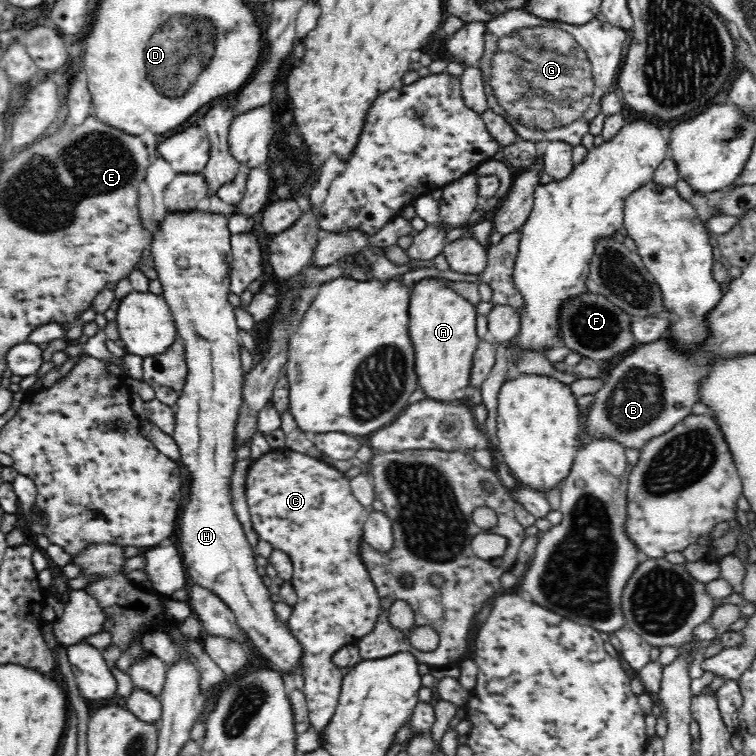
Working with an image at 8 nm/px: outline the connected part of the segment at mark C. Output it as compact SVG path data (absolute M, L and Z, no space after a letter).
M285 447L271 450L253 462L247 474L246 496L259 539L269 542L274 550L282 550L288 554L293 563L291 582L298 599L292 608L292 616L286 623L305 649L302 665L302 676L305 678L303 693L308 703L311 725L317 734L322 735L336 712L343 682L341 668L334 664L333 657L344 646L357 645L360 638L370 634L376 628L381 613L376 588L360 555L364 524L369 513L354 496L350 480L343 473L322 463L320 459L292 452Z

